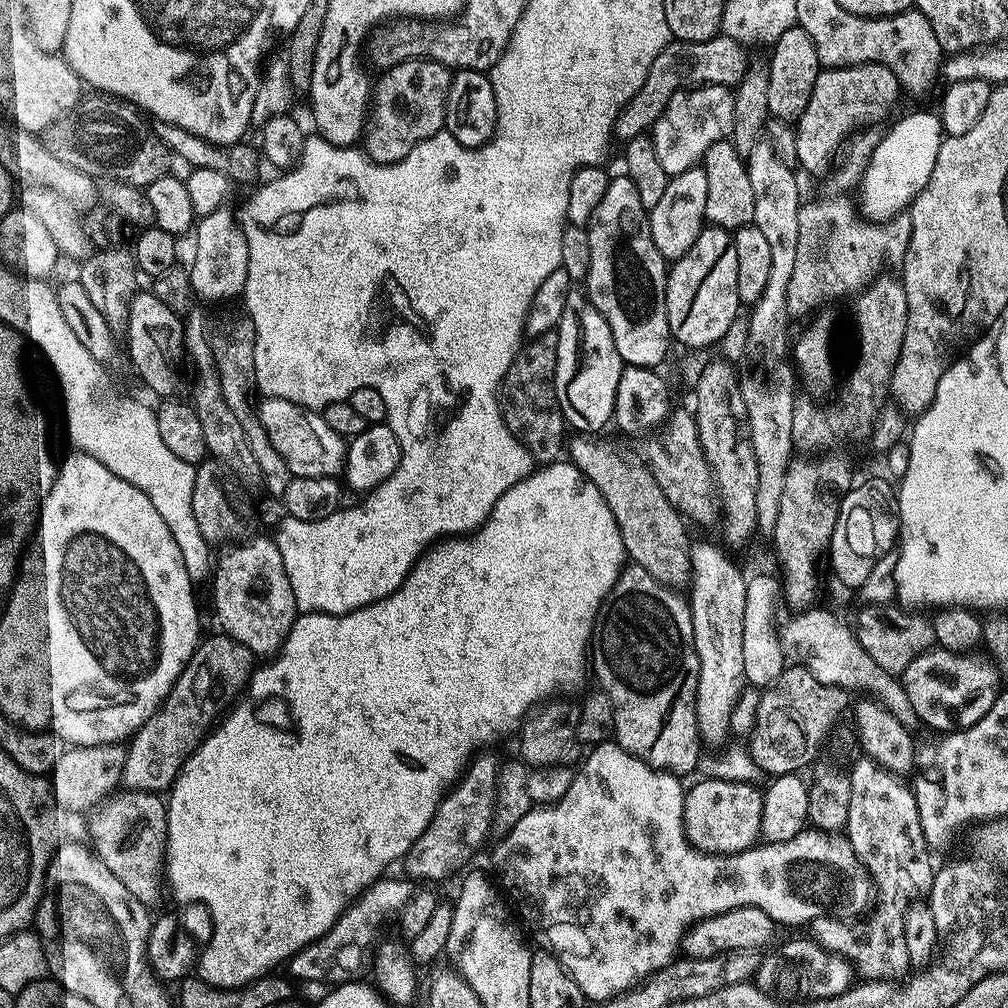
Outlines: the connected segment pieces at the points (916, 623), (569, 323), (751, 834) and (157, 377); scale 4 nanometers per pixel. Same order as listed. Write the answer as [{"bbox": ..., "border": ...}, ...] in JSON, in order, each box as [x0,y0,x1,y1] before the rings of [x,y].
[{"bbox":[854,603,936,677],"border":[[[865,603],[864,609],[856,616],[856,626],[854,633],[856,641],[886,670],[890,675],[899,677],[918,658],[929,648],[936,644],[934,630],[932,629],[931,619],[927,615],[919,616],[919,611],[913,610],[908,606],[901,606],[899,603],[891,604],[870,604]]]},{"bbox":[556,290,626,433],"border":[[[572,290],[566,298],[556,337],[556,393],[564,419],[571,427],[572,424],[576,427],[577,433],[599,433],[599,428],[613,423],[618,382],[626,367],[618,354],[618,346],[614,346],[614,334],[606,318],[598,314],[587,295],[583,291]]]},{"bbox":[684,779,764,856],"border":[[[697,779],[693,788],[684,793],[684,829],[688,840],[703,852],[728,856],[731,852],[744,852],[761,839],[762,806],[764,794],[755,783],[722,782]]]},{"bbox":[128,290,185,398],"border":[[[150,290],[137,291],[132,297],[128,310],[128,356],[132,359],[132,364],[136,367],[136,372],[140,375],[140,380],[152,392],[157,392],[157,397],[168,398],[180,388],[180,363],[185,363],[184,354],[184,325],[181,317],[172,312],[168,306],[158,302],[158,298]]]}]

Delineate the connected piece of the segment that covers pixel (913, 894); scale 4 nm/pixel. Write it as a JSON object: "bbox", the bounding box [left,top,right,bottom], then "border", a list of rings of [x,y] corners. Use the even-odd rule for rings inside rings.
{"bbox":[810,758,934,982],"border":[[[860,758],[860,761],[856,765],[851,765],[848,777],[850,778],[850,814],[848,815],[848,827],[846,829],[846,835],[848,838],[848,846],[853,857],[856,856],[860,859],[860,864],[862,867],[868,871],[868,876],[870,879],[876,883],[876,896],[880,901],[876,904],[876,909],[869,914],[865,920],[844,920],[848,918],[841,918],[839,915],[833,914],[830,916],[820,916],[818,919],[812,921],[810,925],[811,935],[814,937],[815,941],[821,945],[821,947],[830,950],[838,954],[839,956],[845,956],[849,961],[851,961],[853,967],[856,969],[857,973],[861,977],[865,976],[865,981],[868,982],[892,982],[895,976],[900,976],[904,971],[910,968],[908,962],[908,955],[906,954],[906,936],[904,934],[904,911],[908,908],[909,902],[913,901],[915,898],[920,898],[923,894],[931,893],[932,891],[932,877],[934,875],[934,863],[932,864],[933,853],[930,851],[928,843],[926,842],[924,835],[922,834],[922,824],[918,818],[918,806],[916,805],[916,795],[912,793],[909,781],[907,779],[901,778],[897,773],[891,772],[890,770],[883,768],[878,762],[874,760],[869,760],[867,758]]]}

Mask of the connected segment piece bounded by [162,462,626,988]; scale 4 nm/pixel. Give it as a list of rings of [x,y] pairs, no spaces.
[[[553,462],[539,467],[533,471],[531,476],[527,476],[522,482],[515,484],[498,500],[494,510],[488,515],[487,522],[476,529],[475,533],[467,538],[454,538],[435,545],[430,551],[420,557],[420,561],[412,567],[412,573],[404,579],[404,584],[394,594],[382,598],[373,604],[367,604],[364,608],[359,608],[353,612],[345,612],[343,616],[331,616],[325,612],[305,612],[297,615],[296,621],[290,626],[286,634],[284,644],[279,652],[275,653],[267,662],[255,669],[252,677],[248,679],[247,687],[242,695],[227,709],[226,715],[219,721],[218,726],[213,727],[208,735],[201,740],[191,756],[184,759],[184,764],[180,767],[180,772],[176,775],[170,791],[166,796],[168,805],[168,817],[166,818],[166,842],[164,846],[164,867],[163,875],[166,877],[166,888],[172,891],[172,896],[180,904],[200,903],[202,907],[208,908],[208,916],[212,919],[212,937],[208,940],[208,945],[201,947],[198,952],[198,959],[194,965],[194,972],[201,980],[205,980],[210,986],[219,988],[237,988],[243,984],[254,982],[260,976],[267,976],[275,973],[276,968],[291,960],[294,953],[302,950],[308,944],[313,944],[334,922],[342,915],[344,909],[360,895],[361,892],[372,887],[377,880],[385,875],[384,872],[392,863],[403,861],[408,851],[418,842],[422,830],[430,826],[430,818],[438,810],[440,801],[448,794],[449,788],[460,779],[465,768],[468,767],[469,760],[477,755],[481,750],[492,746],[495,740],[500,740],[503,736],[508,736],[519,729],[523,719],[529,712],[533,711],[545,698],[551,697],[555,688],[564,688],[567,684],[572,684],[580,676],[580,671],[586,668],[586,661],[590,656],[590,641],[592,639],[592,627],[596,621],[598,610],[602,602],[610,594],[614,582],[620,576],[620,572],[626,566],[626,553],[622,534],[618,534],[618,526],[614,522],[614,514],[610,514],[610,506],[598,494],[598,486],[590,482],[577,470],[570,462]]]

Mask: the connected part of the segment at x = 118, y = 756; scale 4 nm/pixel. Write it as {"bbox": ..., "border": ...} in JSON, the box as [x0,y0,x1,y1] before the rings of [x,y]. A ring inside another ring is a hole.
{"bbox":[50,743,128,813],"border":[[[123,743],[65,747],[62,758],[58,758],[58,766],[54,766],[50,774],[56,803],[65,813],[87,813],[95,804],[100,804],[121,787],[127,754],[128,749]]]}

